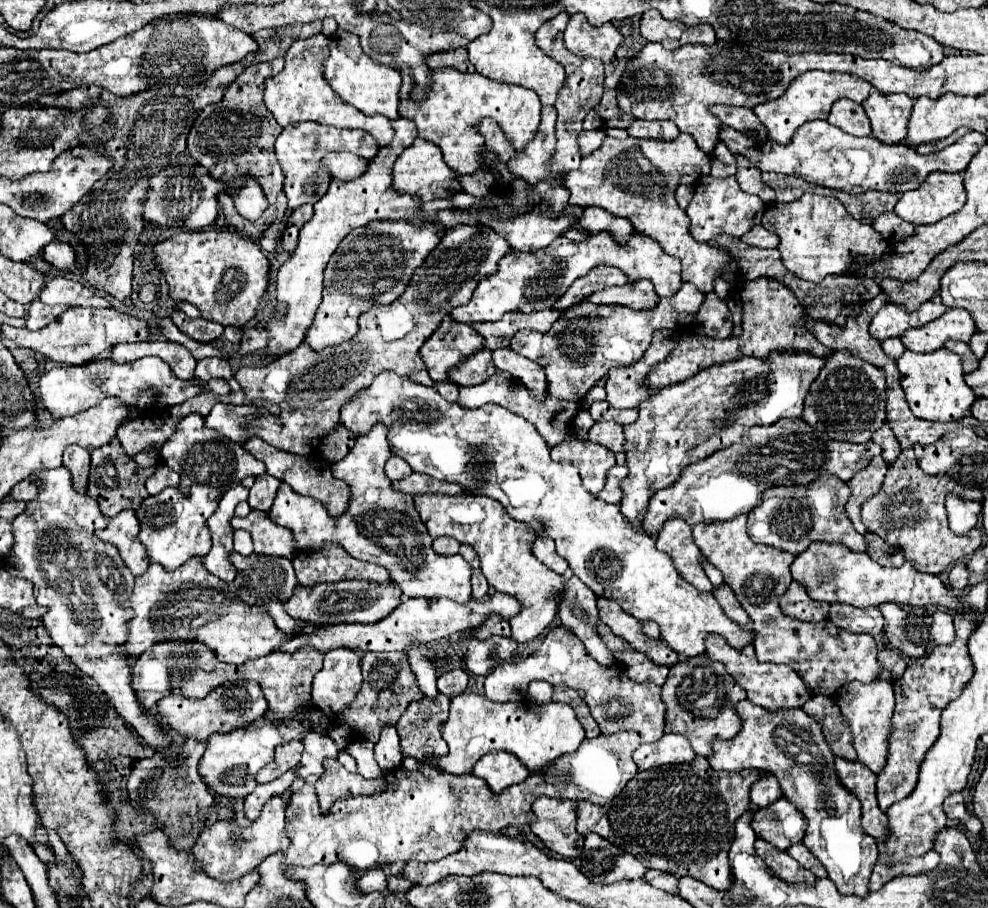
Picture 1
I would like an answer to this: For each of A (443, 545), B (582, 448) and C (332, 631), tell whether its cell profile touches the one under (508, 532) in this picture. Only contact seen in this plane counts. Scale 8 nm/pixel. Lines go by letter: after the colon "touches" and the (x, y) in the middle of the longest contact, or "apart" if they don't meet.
A: touches (448, 536)
B: apart
C: touches (515, 598)

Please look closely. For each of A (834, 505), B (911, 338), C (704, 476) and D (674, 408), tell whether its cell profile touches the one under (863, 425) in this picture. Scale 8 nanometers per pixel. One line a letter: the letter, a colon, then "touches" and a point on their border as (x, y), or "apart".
A: apart
B: apart
C: touches (847, 441)
D: touches (810, 386)

